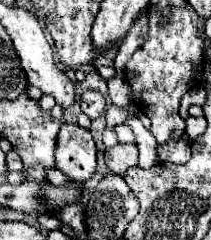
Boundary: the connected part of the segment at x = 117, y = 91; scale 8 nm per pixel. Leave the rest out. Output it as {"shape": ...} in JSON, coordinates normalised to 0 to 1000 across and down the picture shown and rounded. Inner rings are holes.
{"shape":[[[545,300],[545,317],[507,333],[507,367],[517,367],[517,408],[526,408],[526,425],[536,425],[545,442],[602,450],[602,442],[630,425],[592,308]]]}

